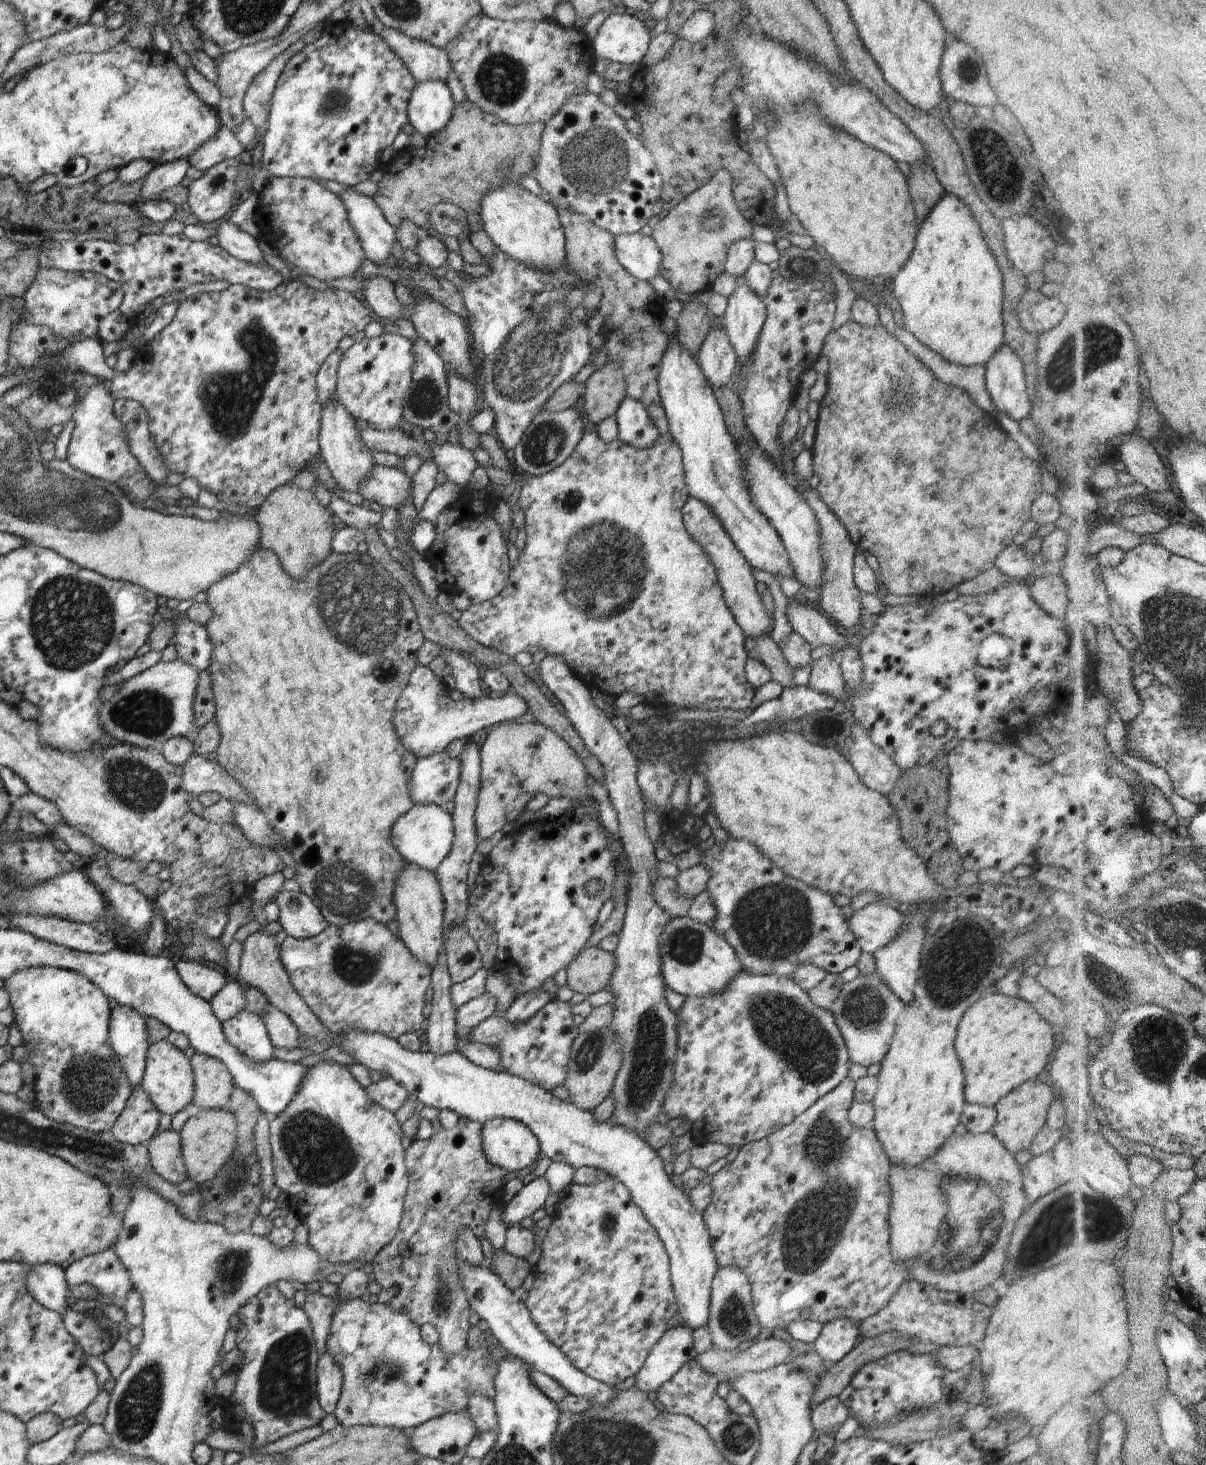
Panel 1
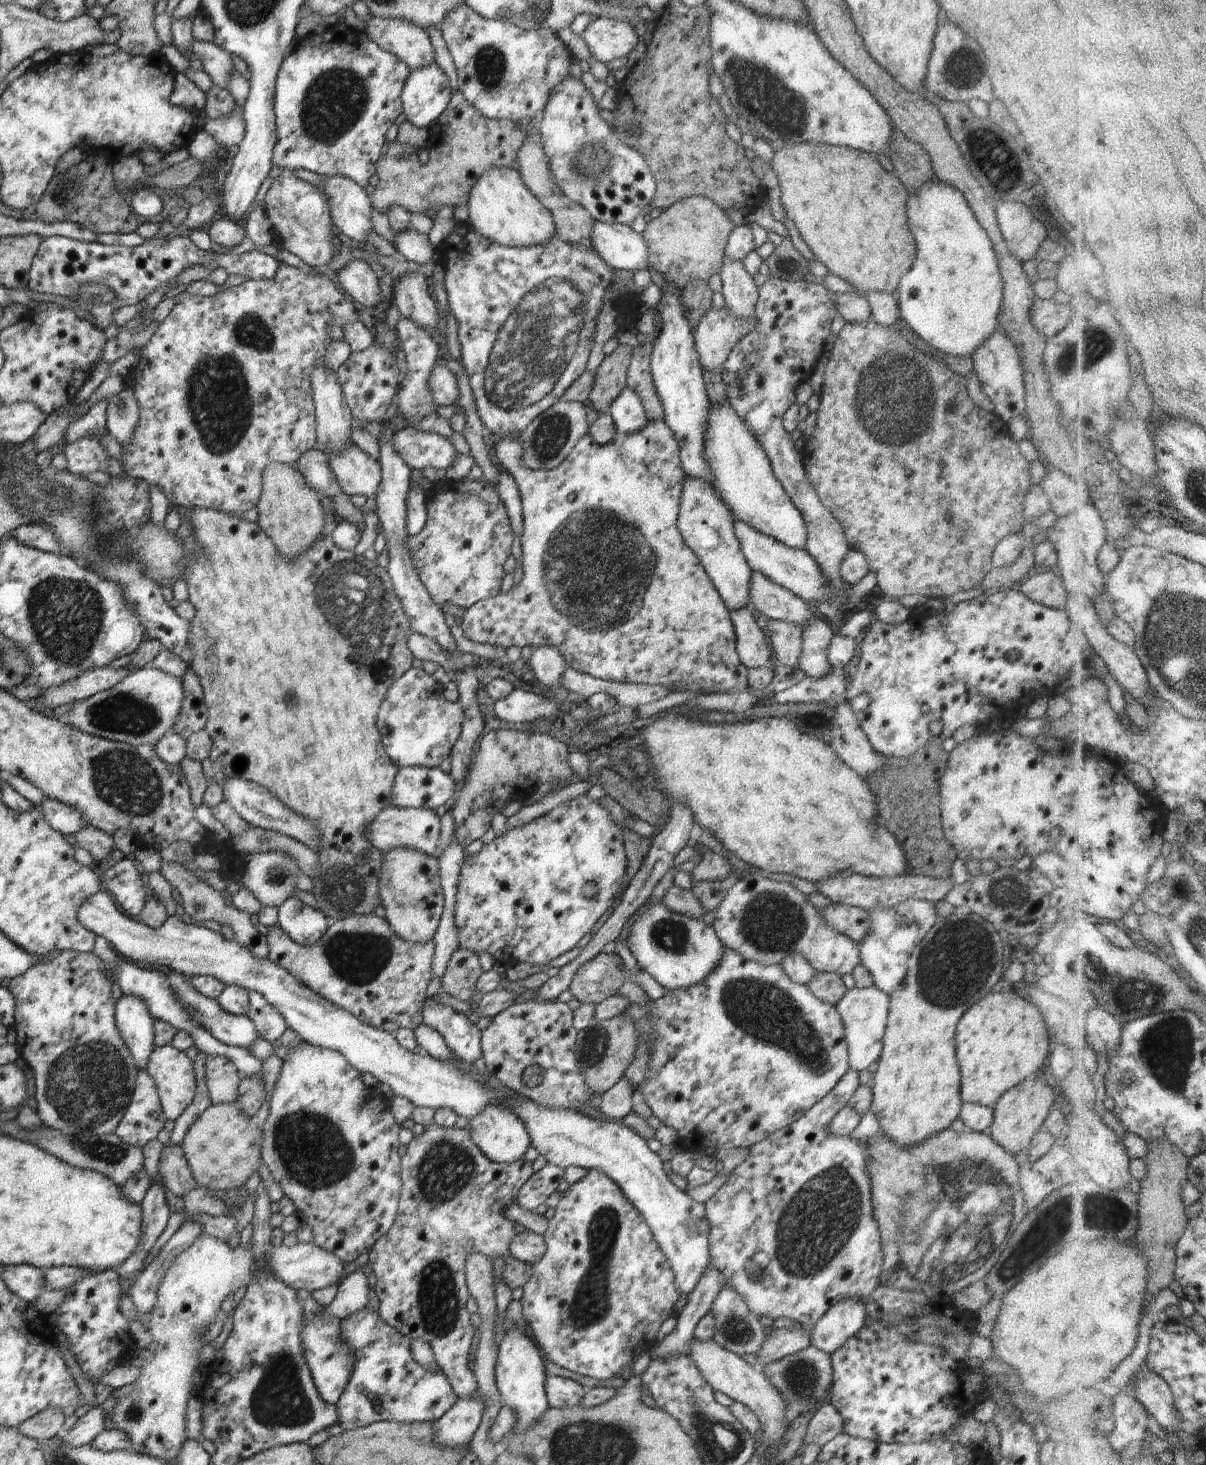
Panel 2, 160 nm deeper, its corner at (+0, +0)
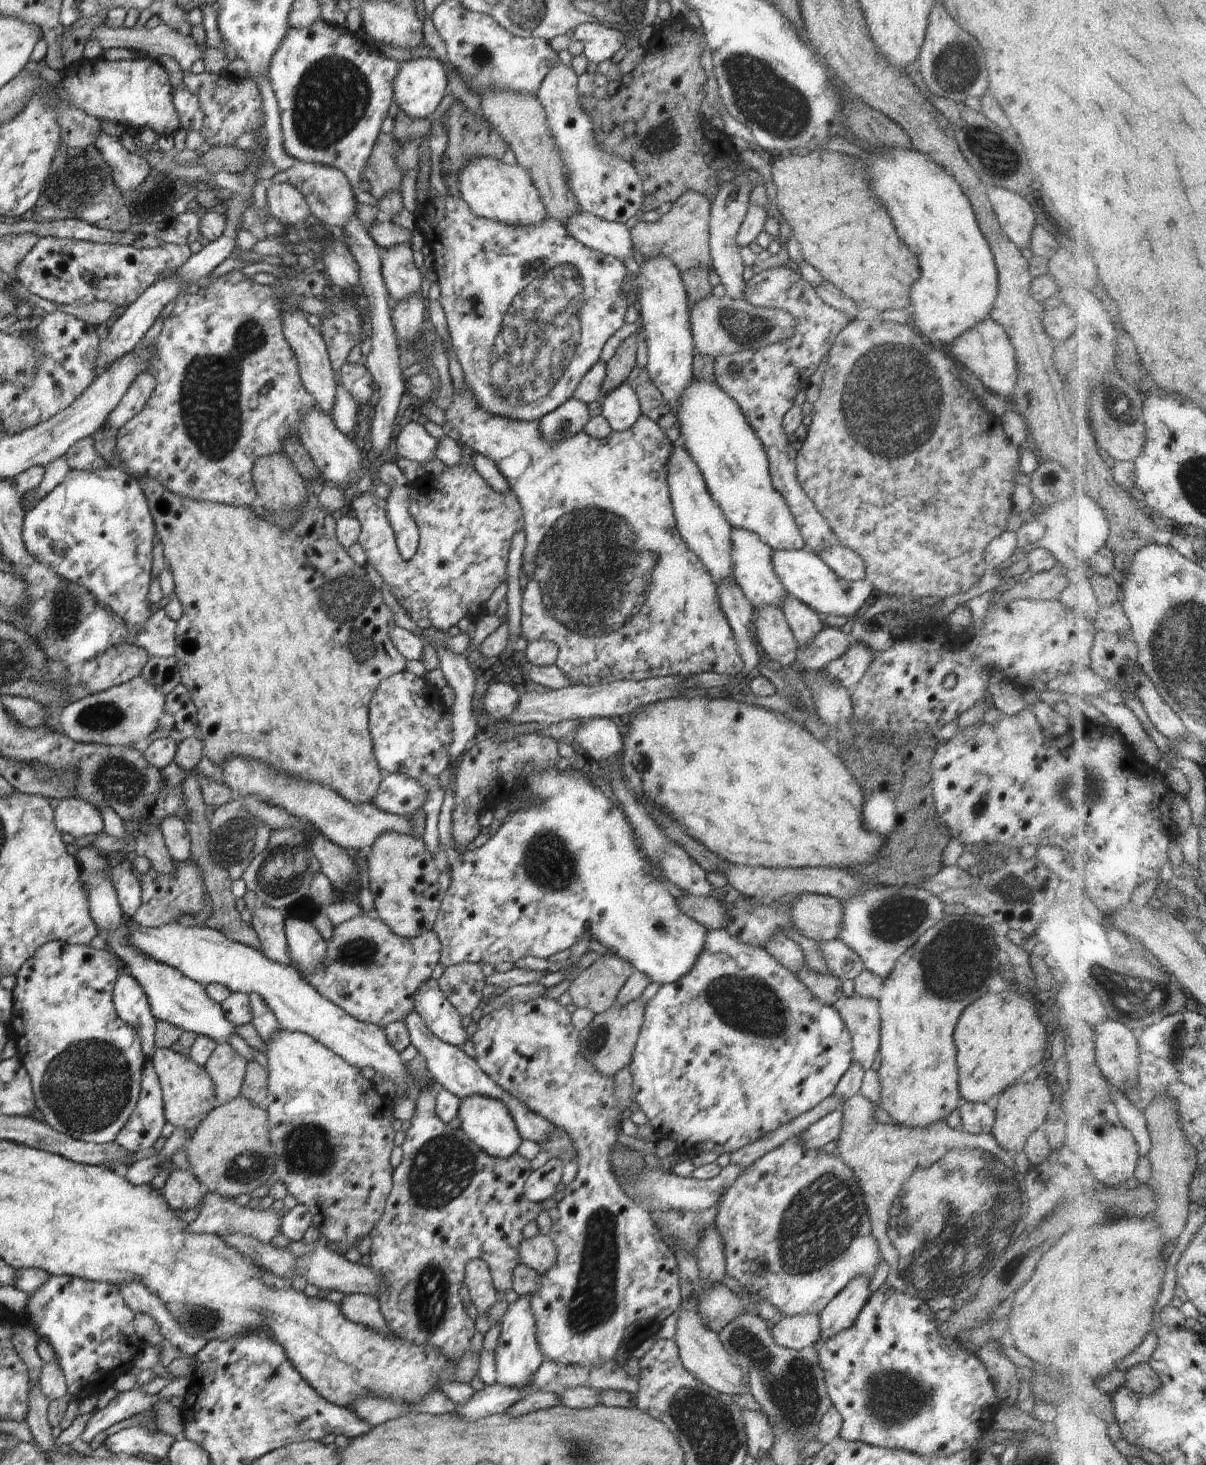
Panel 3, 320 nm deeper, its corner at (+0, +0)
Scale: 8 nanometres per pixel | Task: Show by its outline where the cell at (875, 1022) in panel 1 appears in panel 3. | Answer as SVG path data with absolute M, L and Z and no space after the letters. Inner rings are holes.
M858 994L840 997L833 1007L848 1027L852 1058L867 1071L879 1053L881 1016L877 999L865 999Z

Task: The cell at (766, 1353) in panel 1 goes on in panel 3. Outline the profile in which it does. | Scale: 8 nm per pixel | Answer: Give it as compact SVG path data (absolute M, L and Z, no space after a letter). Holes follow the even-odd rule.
M804 1313L791 1317L783 1316L771 1329L774 1342L785 1349L802 1350L812 1347L821 1338L817 1314Z

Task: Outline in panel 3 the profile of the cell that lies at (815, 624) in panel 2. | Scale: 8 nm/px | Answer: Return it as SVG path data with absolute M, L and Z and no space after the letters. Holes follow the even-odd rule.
M786 592L780 610L798 642L798 646L809 643L822 627L826 626L815 610Z

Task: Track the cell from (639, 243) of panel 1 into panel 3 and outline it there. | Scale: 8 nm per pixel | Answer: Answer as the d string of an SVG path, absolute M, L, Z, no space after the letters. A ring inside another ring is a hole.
M582 208L566 219L565 227L580 244L622 262L634 251L631 234L625 224L605 221Z

